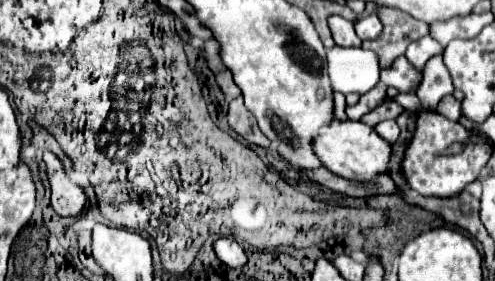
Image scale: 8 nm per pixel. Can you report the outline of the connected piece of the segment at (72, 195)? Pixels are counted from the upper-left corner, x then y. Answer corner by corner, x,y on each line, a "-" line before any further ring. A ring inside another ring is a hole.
46,151
42,161
46,163
46,177
52,191
52,201
50,201
52,209
62,217
80,215
88,201
86,193
66,177
64,167
54,153

